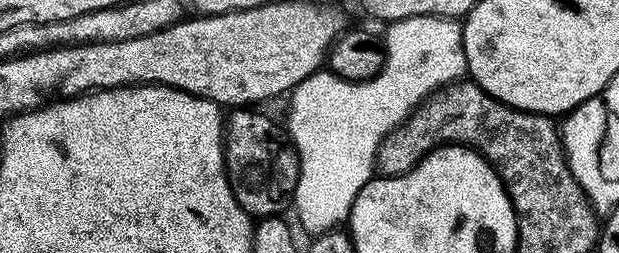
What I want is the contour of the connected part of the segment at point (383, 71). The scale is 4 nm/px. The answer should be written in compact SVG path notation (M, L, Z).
M412 16L406 20L395 20L388 25L389 28L385 32L385 44L383 43L383 59L381 68L370 80L345 80L341 76L334 76L332 71L318 70L313 75L307 77L303 82L299 82L293 89L289 100L289 124L287 123L287 132L291 137L293 146L297 150L297 161L299 162L299 174L297 175L297 185L293 191L292 207L297 207L297 220L309 232L317 232L313 234L325 234L337 223L348 221L349 211L355 202L355 198L359 194L359 190L363 190L363 186L374 175L375 161L377 151L383 142L383 138L391 129L402 124L404 120L413 113L421 101L429 97L430 92L436 92L438 88L450 83L456 82L466 75L465 54L461 51L461 30L462 25L456 19L447 16Z

